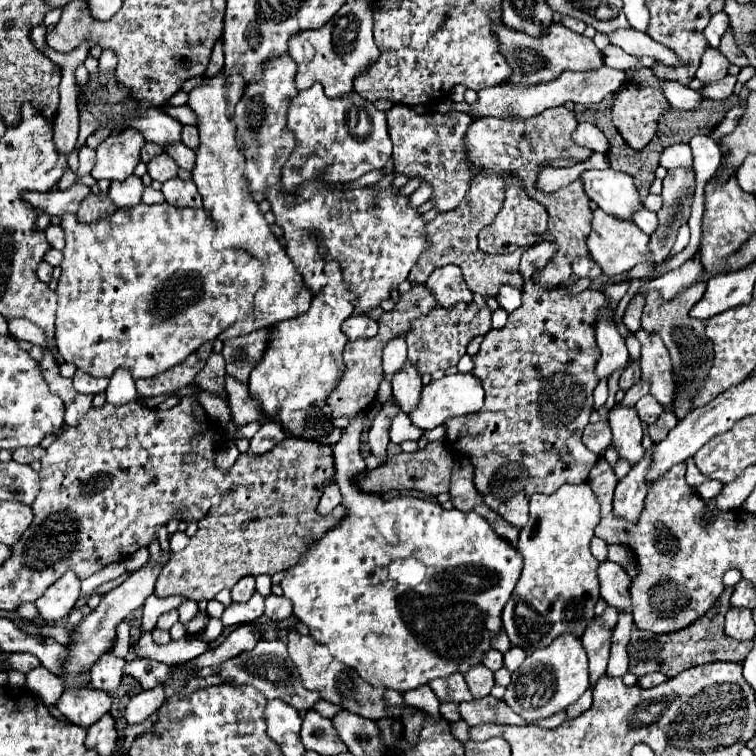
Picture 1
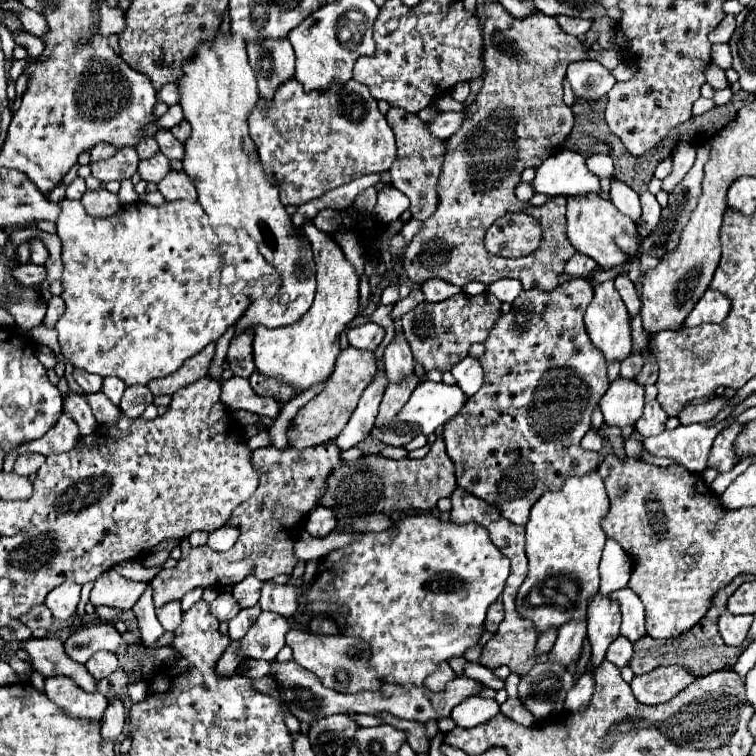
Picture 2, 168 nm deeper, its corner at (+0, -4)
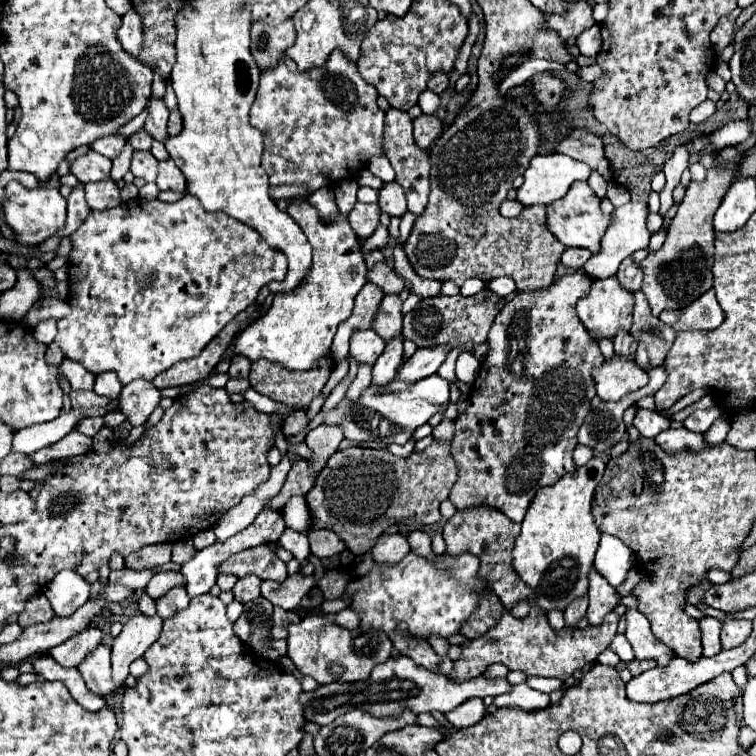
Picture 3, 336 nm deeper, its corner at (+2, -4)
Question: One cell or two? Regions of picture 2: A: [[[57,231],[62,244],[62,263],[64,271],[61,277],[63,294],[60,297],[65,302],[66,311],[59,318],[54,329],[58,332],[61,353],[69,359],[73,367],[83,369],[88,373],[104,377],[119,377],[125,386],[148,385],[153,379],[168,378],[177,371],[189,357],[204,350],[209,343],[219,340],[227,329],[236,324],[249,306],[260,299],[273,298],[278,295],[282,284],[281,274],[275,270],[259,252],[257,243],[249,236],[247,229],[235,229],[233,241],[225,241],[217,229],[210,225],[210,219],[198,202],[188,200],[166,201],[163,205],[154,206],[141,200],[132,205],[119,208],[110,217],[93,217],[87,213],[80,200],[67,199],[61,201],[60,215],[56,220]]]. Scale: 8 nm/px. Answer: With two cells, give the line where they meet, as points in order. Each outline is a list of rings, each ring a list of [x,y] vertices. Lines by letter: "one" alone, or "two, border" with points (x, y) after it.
A: one

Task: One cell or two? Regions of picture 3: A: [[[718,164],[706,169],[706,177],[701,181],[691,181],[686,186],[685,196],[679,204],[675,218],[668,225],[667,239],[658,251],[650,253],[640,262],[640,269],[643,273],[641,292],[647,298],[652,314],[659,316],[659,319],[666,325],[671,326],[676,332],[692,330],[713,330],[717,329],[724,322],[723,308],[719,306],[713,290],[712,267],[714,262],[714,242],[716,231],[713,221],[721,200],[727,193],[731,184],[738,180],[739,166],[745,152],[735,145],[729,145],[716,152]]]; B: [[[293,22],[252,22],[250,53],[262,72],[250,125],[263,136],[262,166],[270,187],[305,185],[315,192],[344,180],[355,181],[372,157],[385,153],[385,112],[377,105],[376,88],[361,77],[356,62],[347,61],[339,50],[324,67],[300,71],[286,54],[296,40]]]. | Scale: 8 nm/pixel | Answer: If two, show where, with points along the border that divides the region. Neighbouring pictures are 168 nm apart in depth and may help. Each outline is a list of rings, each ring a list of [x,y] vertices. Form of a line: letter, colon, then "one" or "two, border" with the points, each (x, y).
A: two, border (712, 288), (701, 294), (687, 306), (663, 310), (657, 315)
B: two, border (285, 54), (273, 68), (262, 72)

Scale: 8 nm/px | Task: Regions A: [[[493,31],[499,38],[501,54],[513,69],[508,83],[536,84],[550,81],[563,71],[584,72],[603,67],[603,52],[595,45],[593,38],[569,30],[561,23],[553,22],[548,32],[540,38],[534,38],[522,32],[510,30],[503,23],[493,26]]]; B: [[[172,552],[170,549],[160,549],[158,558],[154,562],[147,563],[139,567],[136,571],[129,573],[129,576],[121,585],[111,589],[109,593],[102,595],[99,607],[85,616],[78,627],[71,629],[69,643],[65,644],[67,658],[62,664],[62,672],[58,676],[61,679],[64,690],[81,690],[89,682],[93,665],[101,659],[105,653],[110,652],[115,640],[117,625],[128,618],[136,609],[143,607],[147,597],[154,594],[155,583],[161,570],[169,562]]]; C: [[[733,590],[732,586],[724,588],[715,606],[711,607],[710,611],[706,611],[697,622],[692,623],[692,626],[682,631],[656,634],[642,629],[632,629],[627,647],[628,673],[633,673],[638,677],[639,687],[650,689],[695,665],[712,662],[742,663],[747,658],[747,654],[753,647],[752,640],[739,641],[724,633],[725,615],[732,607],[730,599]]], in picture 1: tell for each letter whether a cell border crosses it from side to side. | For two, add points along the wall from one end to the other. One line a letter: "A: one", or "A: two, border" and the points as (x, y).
A: one
B: one
C: two, border (670, 677), (660, 671), (654, 671), (638, 678)

